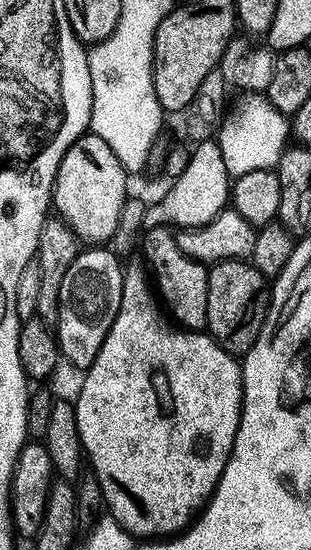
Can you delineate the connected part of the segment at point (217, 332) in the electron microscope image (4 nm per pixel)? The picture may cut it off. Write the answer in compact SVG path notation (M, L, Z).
M247 260L215 262L208 270L206 319L208 336L212 337L231 357L242 359L254 347L264 326L270 304L270 281Z

